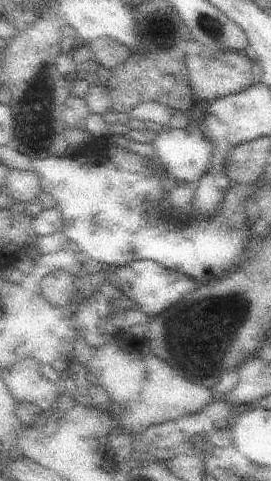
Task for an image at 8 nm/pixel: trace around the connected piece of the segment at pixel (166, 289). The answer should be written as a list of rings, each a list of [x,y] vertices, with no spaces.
[[[137,260],[121,266],[117,272],[108,271],[106,280],[112,286],[117,285],[134,307],[144,312],[149,319],[156,318],[170,307],[180,304],[186,295],[190,295],[198,287],[190,277],[167,269],[153,260]]]

